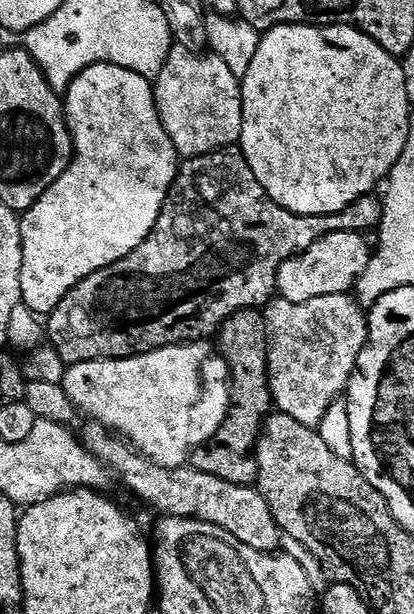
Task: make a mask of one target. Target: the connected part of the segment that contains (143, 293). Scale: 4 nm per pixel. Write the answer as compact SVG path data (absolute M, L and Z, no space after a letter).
M224 149L208 155L198 155L192 159L183 159L180 162L177 177L165 197L165 205L157 217L157 225L153 225L147 240L137 249L133 249L133 253L129 253L129 257L85 277L85 281L78 283L67 294L61 301L61 305L57 305L57 309L52 311L46 320L46 342L51 349L60 355L61 361L70 365L93 361L94 359L128 359L129 357L144 355L153 349L172 347L178 343L197 343L210 340L218 332L219 326L229 317L233 317L233 313L266 308L276 294L275 277L285 261L289 261L295 255L309 249L309 245L313 245L318 239L329 233L341 233L342 231L374 232L378 228L382 216L383 201L375 193L363 195L357 201L353 201L353 205L349 205L337 213L329 213L328 215L298 215L293 213L281 205L277 205L277 201L273 201L269 197L269 193L265 193L265 189L261 189L261 181L257 181L257 177L253 177L253 169L249 169L249 161L245 161L243 152L239 149Z

